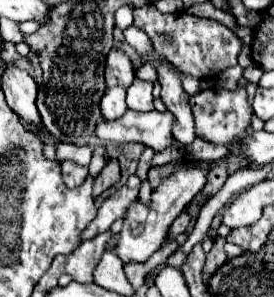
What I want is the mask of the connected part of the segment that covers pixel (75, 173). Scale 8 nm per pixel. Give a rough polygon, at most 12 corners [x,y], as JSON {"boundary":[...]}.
{"boundary":[[72,161],[62,163],[62,177],[68,187],[78,187],[88,167]]}

